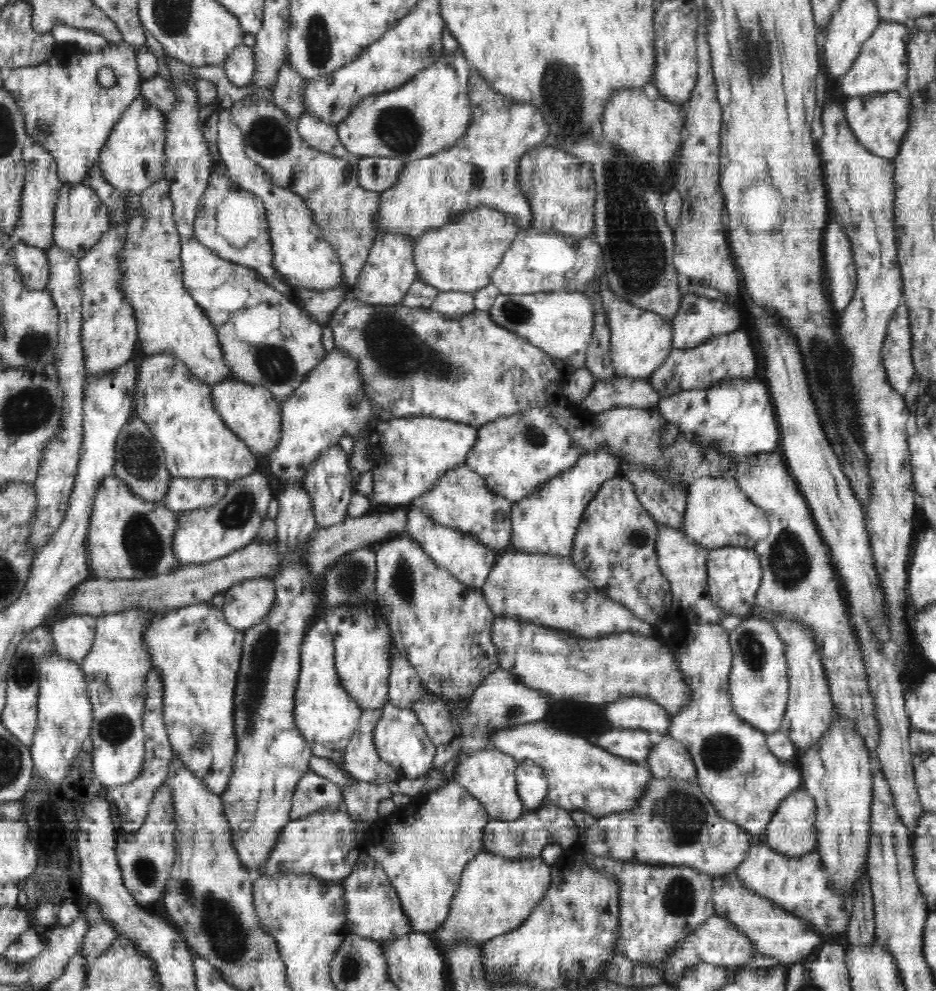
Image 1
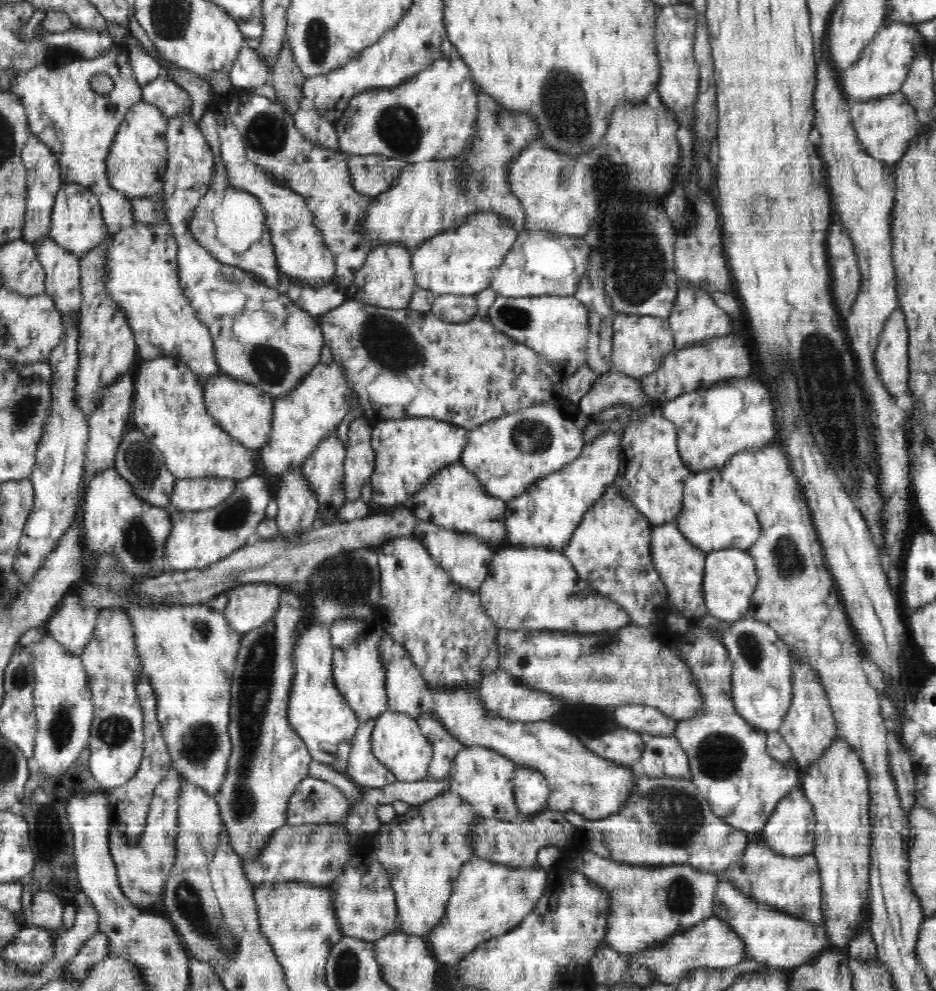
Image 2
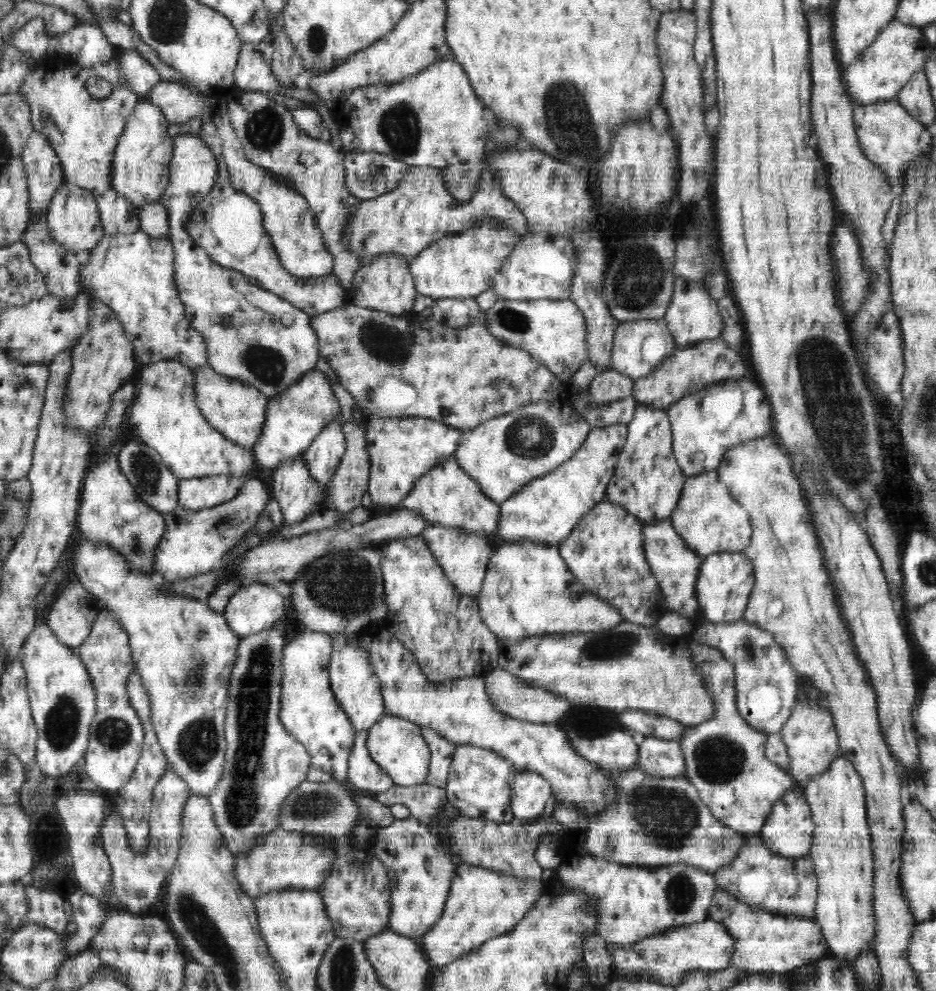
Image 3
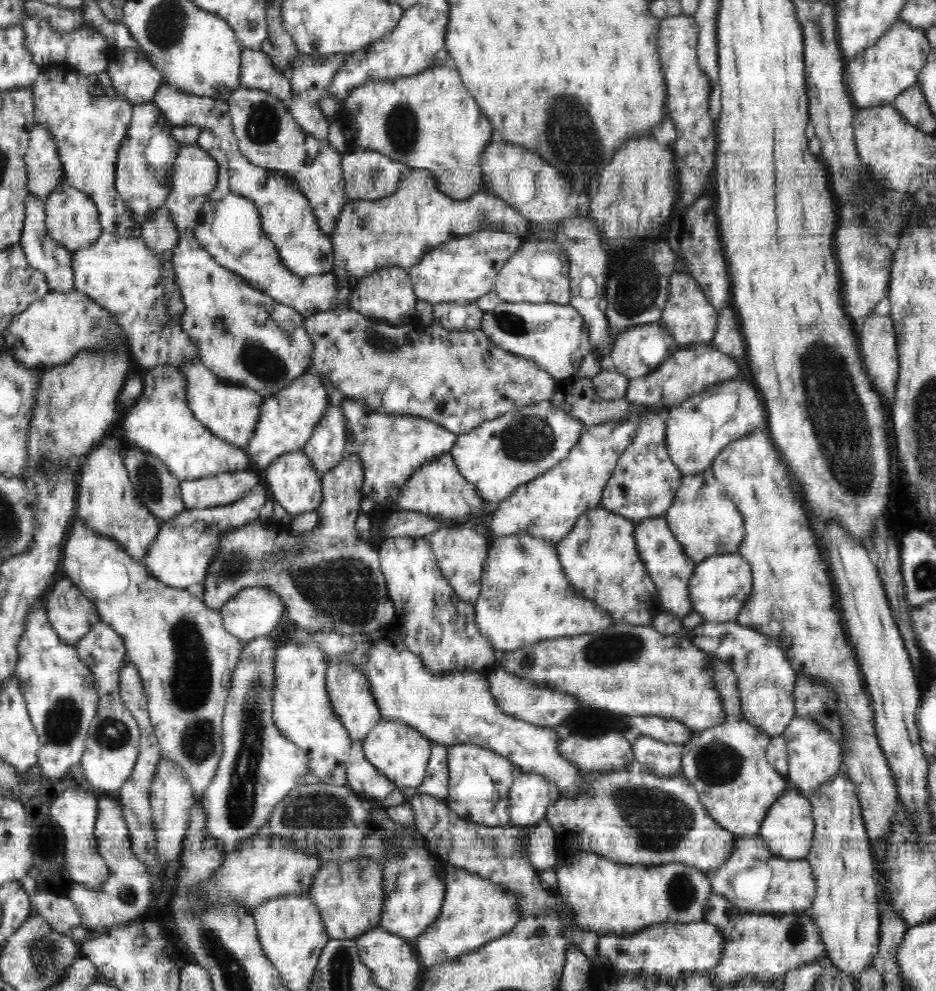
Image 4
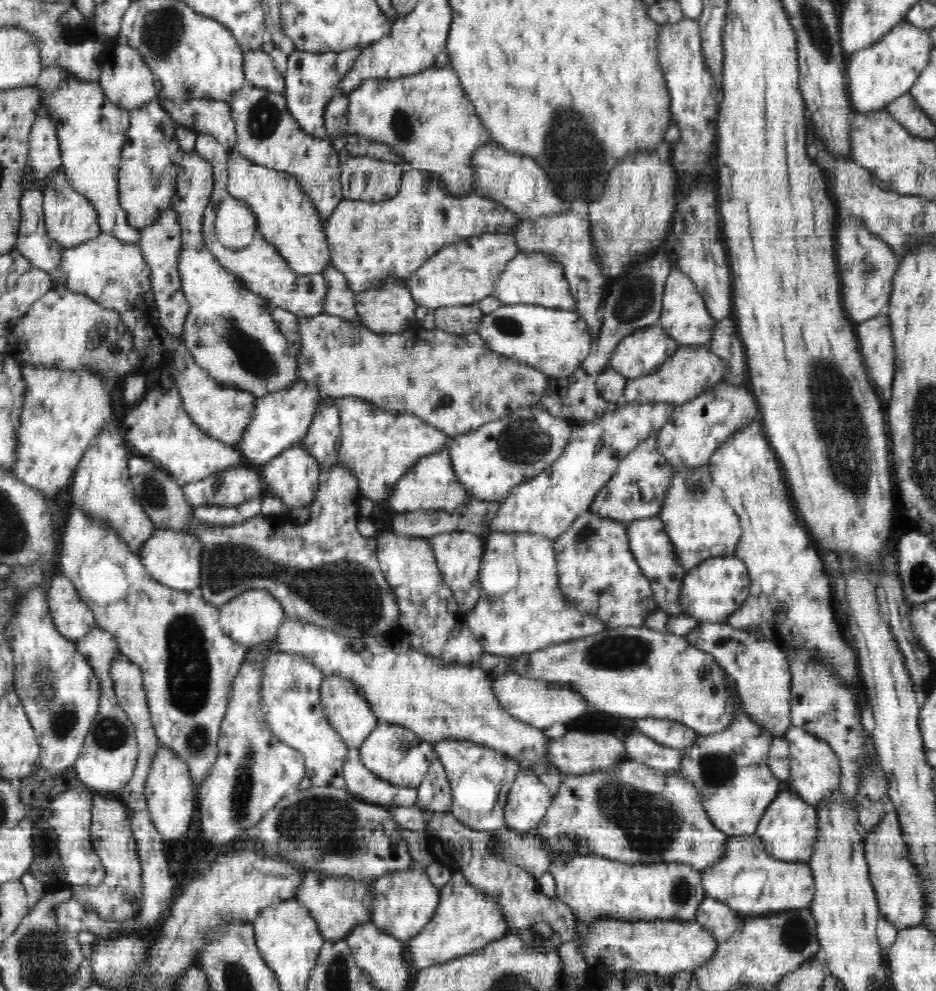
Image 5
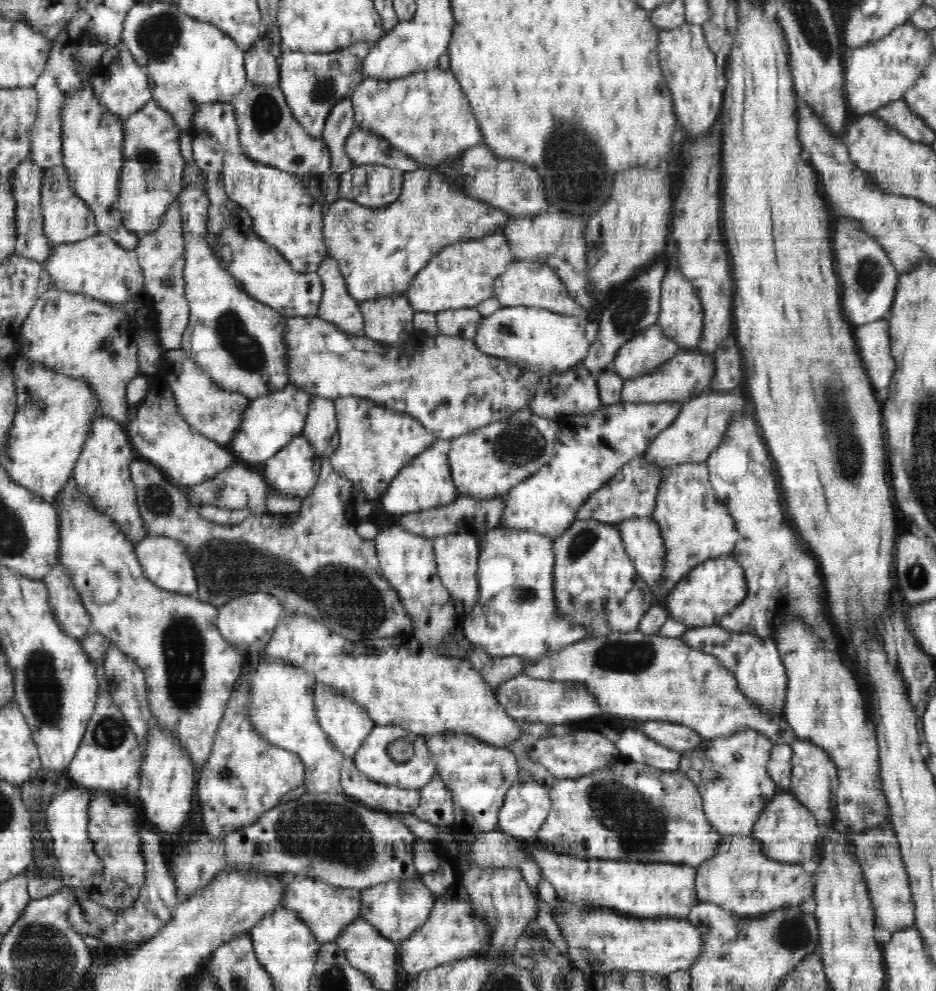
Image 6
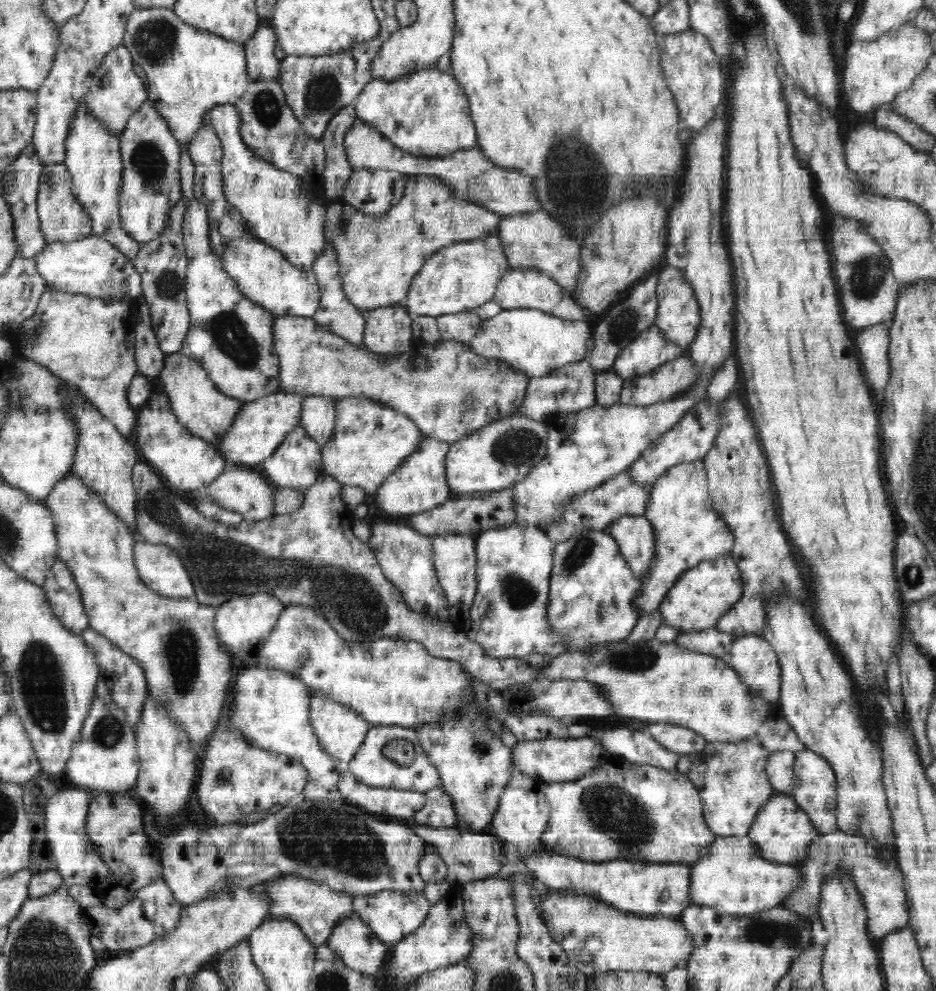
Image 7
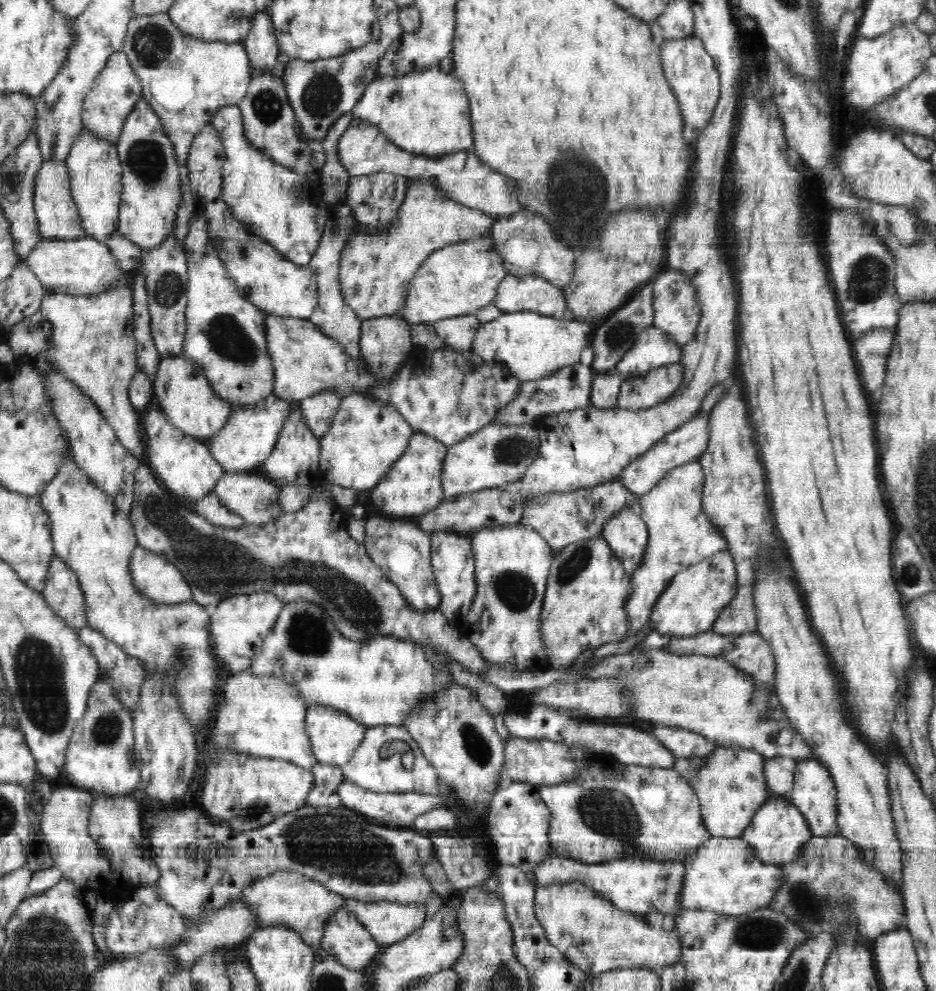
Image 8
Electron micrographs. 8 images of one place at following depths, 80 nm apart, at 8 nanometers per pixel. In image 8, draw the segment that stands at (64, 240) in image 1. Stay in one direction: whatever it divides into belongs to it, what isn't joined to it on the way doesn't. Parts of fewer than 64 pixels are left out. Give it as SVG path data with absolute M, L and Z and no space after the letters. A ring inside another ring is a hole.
M44 161L38 171L34 190L34 211L39 233L48 240L75 240L86 237L82 217L71 196L71 181L66 161Z

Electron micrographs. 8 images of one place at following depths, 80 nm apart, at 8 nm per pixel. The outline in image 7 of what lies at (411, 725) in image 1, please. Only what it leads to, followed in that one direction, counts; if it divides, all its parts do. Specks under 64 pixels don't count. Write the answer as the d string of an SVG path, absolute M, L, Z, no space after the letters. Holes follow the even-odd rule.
M397 725L393 726L372 726L366 734L364 742L354 755L354 758L347 764L345 768L355 779L362 784L375 786L376 788L398 788L399 790L412 790L422 793L428 793L432 788L441 786L440 775L430 758L423 751L422 745L419 743L416 733L410 728L404 728ZM392 739L410 740L415 748L415 760L410 766L400 766L396 761L392 761L382 755L382 748Z

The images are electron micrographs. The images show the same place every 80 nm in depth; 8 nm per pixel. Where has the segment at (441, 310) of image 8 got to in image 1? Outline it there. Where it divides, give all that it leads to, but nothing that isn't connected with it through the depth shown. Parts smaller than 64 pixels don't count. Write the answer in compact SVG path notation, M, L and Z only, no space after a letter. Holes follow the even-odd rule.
M488 207L465 211L452 222L416 238L413 261L418 278L441 292L474 293L491 283L494 270L514 243L517 232L517 225L502 212Z

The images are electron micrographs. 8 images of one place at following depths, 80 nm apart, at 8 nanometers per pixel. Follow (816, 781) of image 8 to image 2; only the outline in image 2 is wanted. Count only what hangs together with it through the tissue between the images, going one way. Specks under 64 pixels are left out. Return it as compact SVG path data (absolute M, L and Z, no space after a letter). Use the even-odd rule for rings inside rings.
M793 661L793 698L785 716L784 723L779 733L784 737L786 744L791 748L792 758L796 762L799 772L806 770L808 766L814 766L834 744L837 736L837 727L830 708L826 690L820 681L820 676L810 665L804 665L802 661Z

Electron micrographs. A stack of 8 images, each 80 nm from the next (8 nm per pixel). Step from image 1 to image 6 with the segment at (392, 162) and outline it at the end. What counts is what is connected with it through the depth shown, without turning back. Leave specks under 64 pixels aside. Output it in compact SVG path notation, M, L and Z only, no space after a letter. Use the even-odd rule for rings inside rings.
M362 164L344 172L338 199L352 200L370 209L393 204L401 196L405 172L380 164Z

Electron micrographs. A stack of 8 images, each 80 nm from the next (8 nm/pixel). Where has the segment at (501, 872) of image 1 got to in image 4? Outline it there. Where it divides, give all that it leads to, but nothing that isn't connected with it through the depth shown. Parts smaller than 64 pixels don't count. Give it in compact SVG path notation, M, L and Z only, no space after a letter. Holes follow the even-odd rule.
M448 867L445 876L445 895L437 919L425 932L411 940L422 966L433 967L474 952L484 944L498 939L519 921L519 896L505 888L462 868Z

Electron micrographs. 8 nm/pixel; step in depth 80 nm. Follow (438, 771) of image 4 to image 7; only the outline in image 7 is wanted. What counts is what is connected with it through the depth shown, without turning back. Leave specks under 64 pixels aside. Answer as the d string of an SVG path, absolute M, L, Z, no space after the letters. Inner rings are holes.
M442 786L432 788L426 794L427 802L420 812L416 812L413 822L422 826L439 829L452 829L455 824L453 801L446 795Z

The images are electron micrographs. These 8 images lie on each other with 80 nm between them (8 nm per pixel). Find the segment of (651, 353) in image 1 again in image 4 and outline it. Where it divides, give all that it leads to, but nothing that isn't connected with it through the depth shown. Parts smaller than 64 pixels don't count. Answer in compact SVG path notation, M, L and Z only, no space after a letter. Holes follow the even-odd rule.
M662 321L628 327L614 338L611 354L608 357L608 365L629 379L649 375L651 373L650 366L644 364L636 352L640 348L640 342L648 336L654 336L654 334L662 336L668 342L670 354L674 354L680 348Z

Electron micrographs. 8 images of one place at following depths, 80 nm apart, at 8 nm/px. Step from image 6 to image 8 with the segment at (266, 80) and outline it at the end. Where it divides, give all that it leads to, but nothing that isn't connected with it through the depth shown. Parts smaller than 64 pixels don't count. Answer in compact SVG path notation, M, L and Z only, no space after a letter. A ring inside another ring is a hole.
M258 11L251 24L249 34L242 41L250 59L251 76L263 72L280 75L284 66L278 62L280 53L275 28L269 13Z

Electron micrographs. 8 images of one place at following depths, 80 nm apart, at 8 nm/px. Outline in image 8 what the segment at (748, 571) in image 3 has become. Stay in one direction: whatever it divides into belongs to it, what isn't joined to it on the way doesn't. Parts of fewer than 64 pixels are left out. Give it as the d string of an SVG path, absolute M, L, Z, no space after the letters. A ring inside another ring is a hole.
M726 551L714 553L673 576L662 591L649 616L652 632L674 636L696 636L710 631L718 615L737 594L737 570L732 555Z

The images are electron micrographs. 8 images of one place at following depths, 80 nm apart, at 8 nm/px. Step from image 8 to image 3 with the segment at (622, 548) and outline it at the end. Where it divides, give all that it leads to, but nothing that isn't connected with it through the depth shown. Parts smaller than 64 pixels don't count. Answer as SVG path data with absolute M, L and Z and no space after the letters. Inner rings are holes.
M667 519L656 523L646 523L642 529L642 538L645 559L658 581L668 610L676 612L686 619L699 616L695 584L703 557L698 556L687 547L684 539L674 530L672 523Z

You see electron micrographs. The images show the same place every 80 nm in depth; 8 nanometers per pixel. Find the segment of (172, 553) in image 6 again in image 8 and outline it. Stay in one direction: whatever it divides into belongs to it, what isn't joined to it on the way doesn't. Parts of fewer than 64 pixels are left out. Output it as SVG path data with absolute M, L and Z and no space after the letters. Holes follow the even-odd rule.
M136 547L129 569L137 591L156 604L180 604L191 601L193 597L183 574L157 552Z

